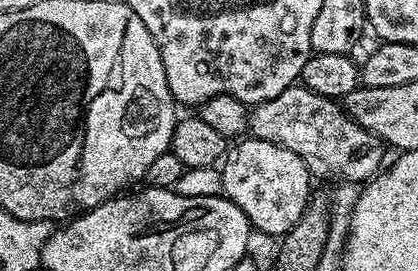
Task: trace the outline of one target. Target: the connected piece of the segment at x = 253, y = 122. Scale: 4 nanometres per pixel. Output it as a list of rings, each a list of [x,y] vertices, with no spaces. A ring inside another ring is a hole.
[[[302,86],[286,88],[277,98],[254,105],[249,112],[249,132],[254,139],[273,142],[277,146],[285,146],[285,150],[293,150],[305,162],[312,177],[332,176],[335,182],[366,182],[380,171],[379,163],[383,160],[385,145],[373,133],[365,130],[343,111],[336,101],[327,96],[317,94]]]

